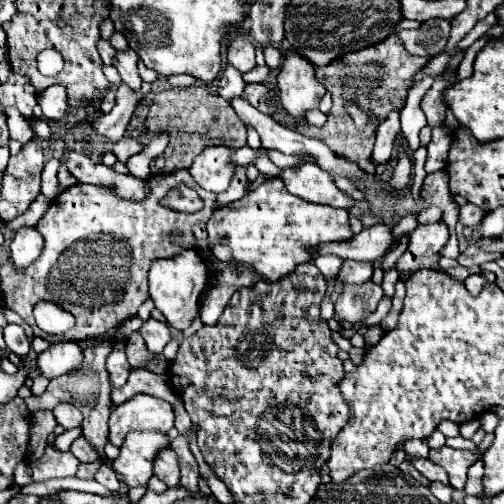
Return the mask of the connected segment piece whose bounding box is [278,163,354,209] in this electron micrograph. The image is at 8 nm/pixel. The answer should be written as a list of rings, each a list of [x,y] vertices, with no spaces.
[[[302,163],[300,167],[286,167],[278,177],[284,181],[290,193],[304,197],[312,203],[322,203],[340,209],[350,209],[354,205],[354,199],[346,197],[334,185],[330,175],[314,163]]]

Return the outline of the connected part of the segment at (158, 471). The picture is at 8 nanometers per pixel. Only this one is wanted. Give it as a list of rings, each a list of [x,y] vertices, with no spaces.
[[[166,449],[162,451],[162,455],[158,455],[158,463],[154,465],[154,475],[168,487],[178,485],[180,467],[178,467],[178,455],[172,449]]]

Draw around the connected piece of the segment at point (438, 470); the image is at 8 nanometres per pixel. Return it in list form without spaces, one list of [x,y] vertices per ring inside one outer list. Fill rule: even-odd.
[[[406,455],[406,459],[430,481],[442,481],[442,483],[448,483],[448,475],[442,467],[438,467],[436,463],[432,463],[430,459],[424,459],[424,457],[410,457]]]

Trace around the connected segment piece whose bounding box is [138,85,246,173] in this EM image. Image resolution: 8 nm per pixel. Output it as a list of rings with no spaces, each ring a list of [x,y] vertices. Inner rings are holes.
[[[198,85],[168,89],[155,96],[146,117],[146,129],[144,133],[140,133],[138,141],[142,143],[142,147],[146,147],[155,135],[170,135],[170,145],[166,147],[164,155],[152,161],[152,173],[188,169],[194,157],[206,145],[214,145],[214,143],[226,143],[228,147],[246,145],[246,125],[236,117],[236,111],[230,107],[230,103],[218,93],[210,93],[206,87],[198,87]],[[194,139],[198,139],[198,143],[202,145],[188,145],[194,143]]]

